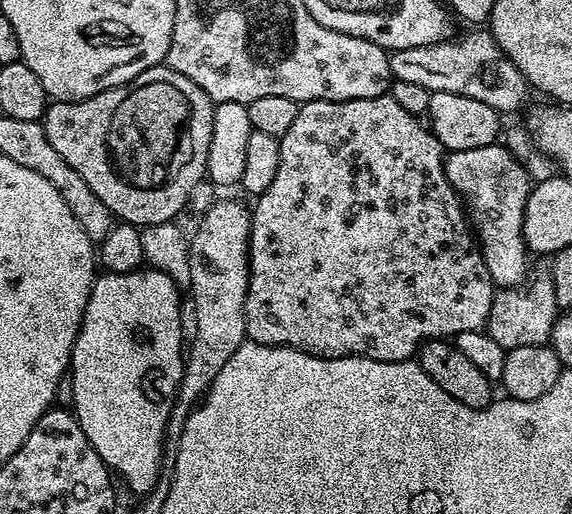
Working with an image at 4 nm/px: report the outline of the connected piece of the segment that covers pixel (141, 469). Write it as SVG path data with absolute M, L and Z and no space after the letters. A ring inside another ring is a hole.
M144 267L137 273L108 273L96 276L95 286L91 289L89 303L85 307L83 322L79 334L75 337L73 351L71 352L71 368L69 370L69 385L71 381L71 401L73 412L79 421L81 431L89 439L91 446L97 451L99 458L108 464L108 468L123 476L123 481L135 493L145 493L155 485L159 477L159 456L163 453L163 428L167 421L172 420L173 405L176 393L179 392L179 381L183 377L185 364L185 337L183 341L183 317L179 314L179 289L180 286L173 278L167 277L160 269Z

